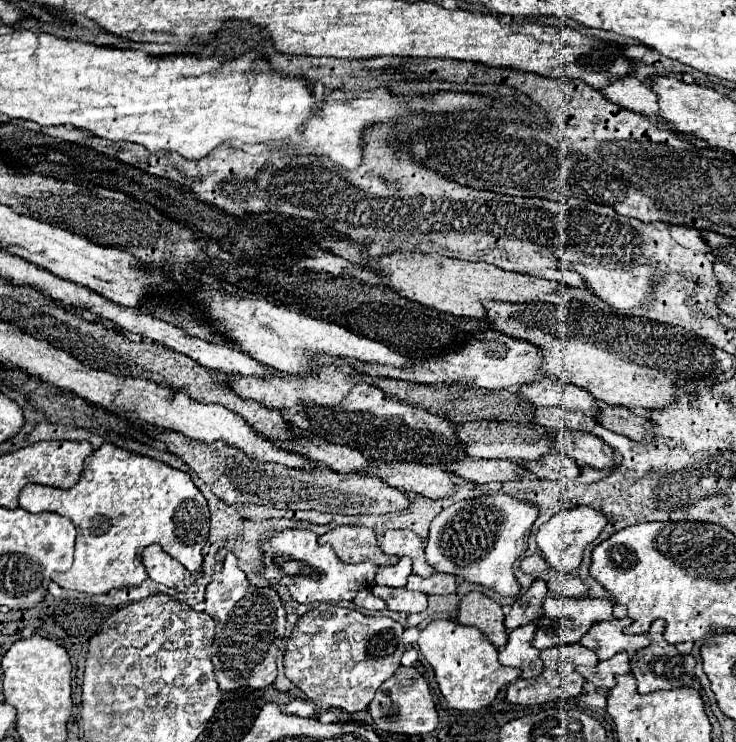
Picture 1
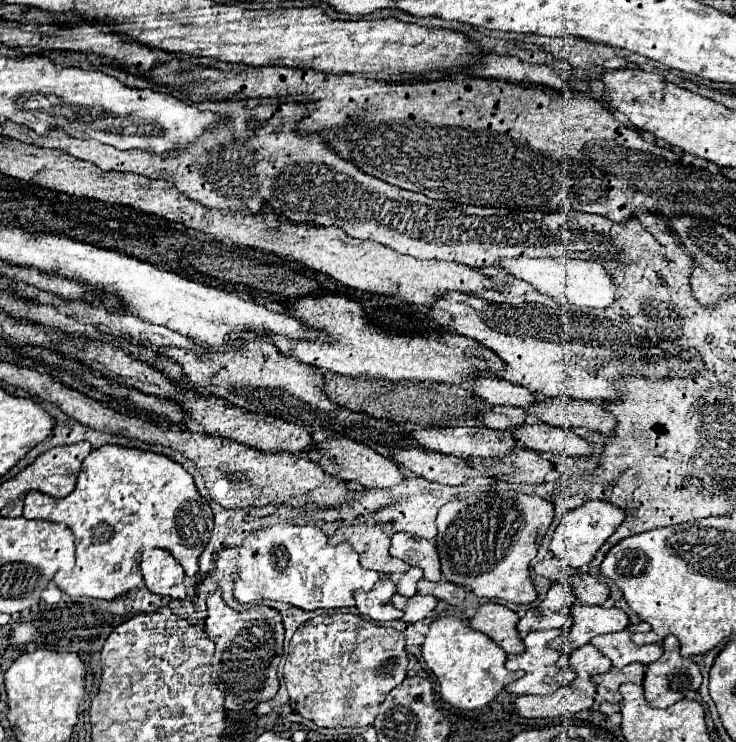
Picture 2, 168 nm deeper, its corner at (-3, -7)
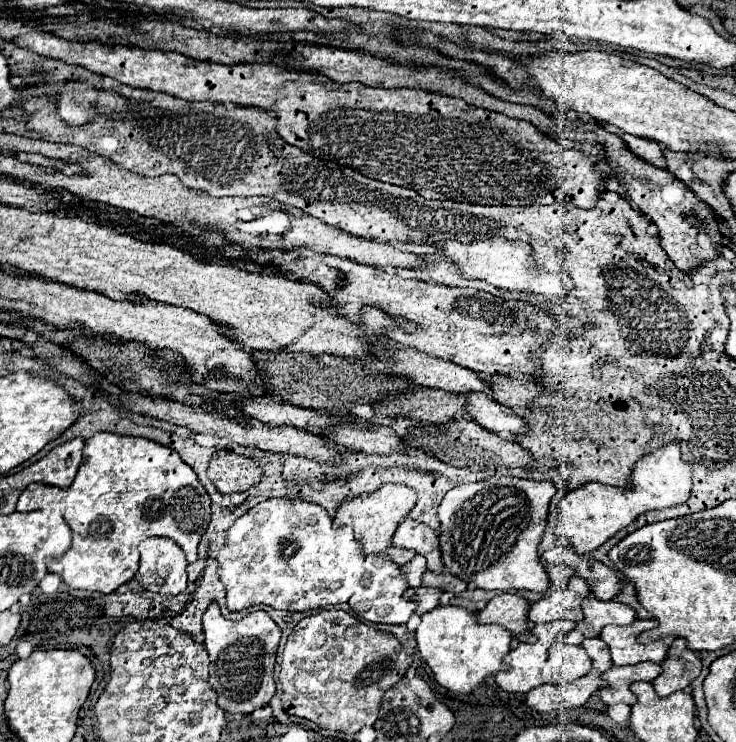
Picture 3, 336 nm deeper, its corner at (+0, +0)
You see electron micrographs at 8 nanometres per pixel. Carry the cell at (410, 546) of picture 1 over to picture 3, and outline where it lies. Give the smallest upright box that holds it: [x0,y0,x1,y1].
[393,519,443,573]

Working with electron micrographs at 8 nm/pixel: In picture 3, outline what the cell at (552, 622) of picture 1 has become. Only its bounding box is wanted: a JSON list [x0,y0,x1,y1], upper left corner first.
[561,597,635,645]

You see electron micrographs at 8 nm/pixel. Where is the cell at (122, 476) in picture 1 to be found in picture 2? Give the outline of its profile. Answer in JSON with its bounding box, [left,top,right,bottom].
[23,444,212,600]

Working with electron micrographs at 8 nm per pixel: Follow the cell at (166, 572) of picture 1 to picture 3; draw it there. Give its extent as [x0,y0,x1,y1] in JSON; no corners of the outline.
[135,537,187,595]

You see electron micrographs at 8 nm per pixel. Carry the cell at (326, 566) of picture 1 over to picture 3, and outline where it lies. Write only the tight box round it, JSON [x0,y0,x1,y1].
[219,499,365,611]

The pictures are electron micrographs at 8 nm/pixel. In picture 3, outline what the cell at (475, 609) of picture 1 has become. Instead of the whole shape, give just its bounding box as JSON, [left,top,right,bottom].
[477,593,529,641]

